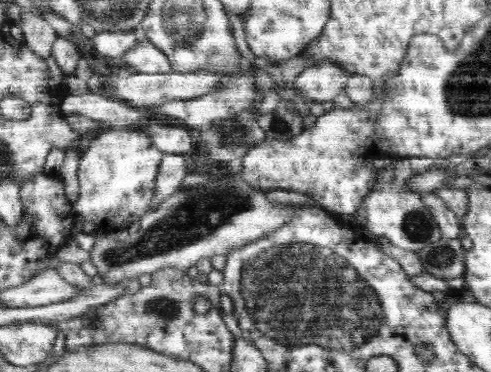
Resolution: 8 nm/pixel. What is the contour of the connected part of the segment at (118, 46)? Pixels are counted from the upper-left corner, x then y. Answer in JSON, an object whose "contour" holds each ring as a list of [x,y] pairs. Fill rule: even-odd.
{"contour":[[[140,28],[129,31],[101,31],[92,39],[93,47],[97,55],[108,59],[115,66],[122,55],[131,49],[137,42],[146,39],[146,35]]]}

